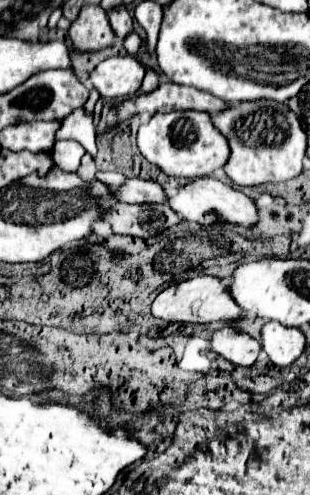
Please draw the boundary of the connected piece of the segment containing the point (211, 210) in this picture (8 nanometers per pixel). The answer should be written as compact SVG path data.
M194 178L190 180L186 186L178 188L176 194L172 194L168 198L168 206L176 210L176 214L180 214L184 220L188 222L196 222L196 224L238 224L238 226L246 226L246 228L254 228L260 222L260 212L256 208L256 202L246 196L240 190L234 190L232 186L226 186L214 178Z

